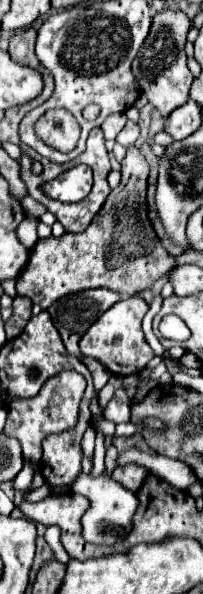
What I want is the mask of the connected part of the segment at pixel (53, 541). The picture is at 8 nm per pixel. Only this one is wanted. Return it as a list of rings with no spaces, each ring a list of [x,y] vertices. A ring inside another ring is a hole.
[[[52,525],[46,528],[44,538],[46,542],[48,542],[48,546],[52,548],[52,552],[54,552],[56,560],[60,560],[62,564],[66,564],[70,556],[66,554],[66,550],[64,550],[64,546],[62,546],[62,542],[60,541],[60,536],[61,536],[61,530],[58,526]]]

